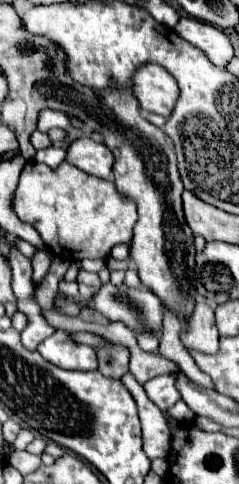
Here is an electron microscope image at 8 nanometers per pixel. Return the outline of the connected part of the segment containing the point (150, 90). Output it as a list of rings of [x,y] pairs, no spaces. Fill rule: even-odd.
[[[143,64],[135,70],[131,78],[131,86],[143,110],[169,118],[179,98],[177,82],[175,78],[171,78],[171,74],[167,74],[157,64]]]

